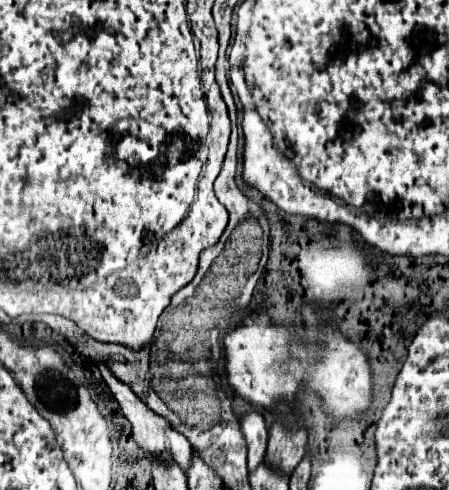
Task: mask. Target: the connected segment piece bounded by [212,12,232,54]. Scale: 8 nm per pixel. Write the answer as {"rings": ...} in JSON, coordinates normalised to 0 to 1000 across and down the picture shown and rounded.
{"rings":[[[472,24],[472,33],[477,33],[477,49],[486,57],[486,69],[490,69],[490,110],[499,110],[503,94],[508,94],[508,82],[512,82],[517,24]]]}

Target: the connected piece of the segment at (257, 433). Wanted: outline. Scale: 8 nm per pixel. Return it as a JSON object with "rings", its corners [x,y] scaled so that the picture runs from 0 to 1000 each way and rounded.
{"rings":[[[552,841],[539,853],[539,886],[552,910],[552,963],[566,963],[566,955],[579,951],[592,927],[592,906],[597,906],[597,882],[592,865],[579,841]]]}

